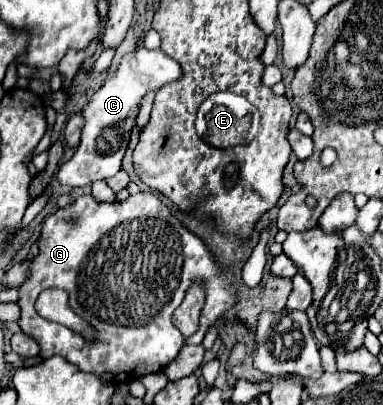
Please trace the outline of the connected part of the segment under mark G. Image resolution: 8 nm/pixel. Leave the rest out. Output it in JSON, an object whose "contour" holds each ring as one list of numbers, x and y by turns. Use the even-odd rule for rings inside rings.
{"contour":[[139,192,129,196,125,202,97,202,93,196,79,196,73,204,51,214,43,224,39,254,35,262,31,262,25,282,19,286,19,326,27,336,35,338,41,344,41,358,59,354,79,370,97,374,103,382,125,384,147,374,161,372,169,362,177,358,183,344,201,344,209,326,213,326,217,318,237,302,237,296,229,288,231,278,233,274,223,270,215,262,201,238,189,232,175,218,159,196,151,192],[193,282,199,282,203,286,205,304,201,310,199,330,193,336,183,338,183,334,173,326,171,314,183,302],[47,288,61,288,69,294,69,306,73,308,73,312,87,320,87,324,91,324,95,330,95,348,85,348,85,338,71,328,45,320,37,314,35,300]]}

